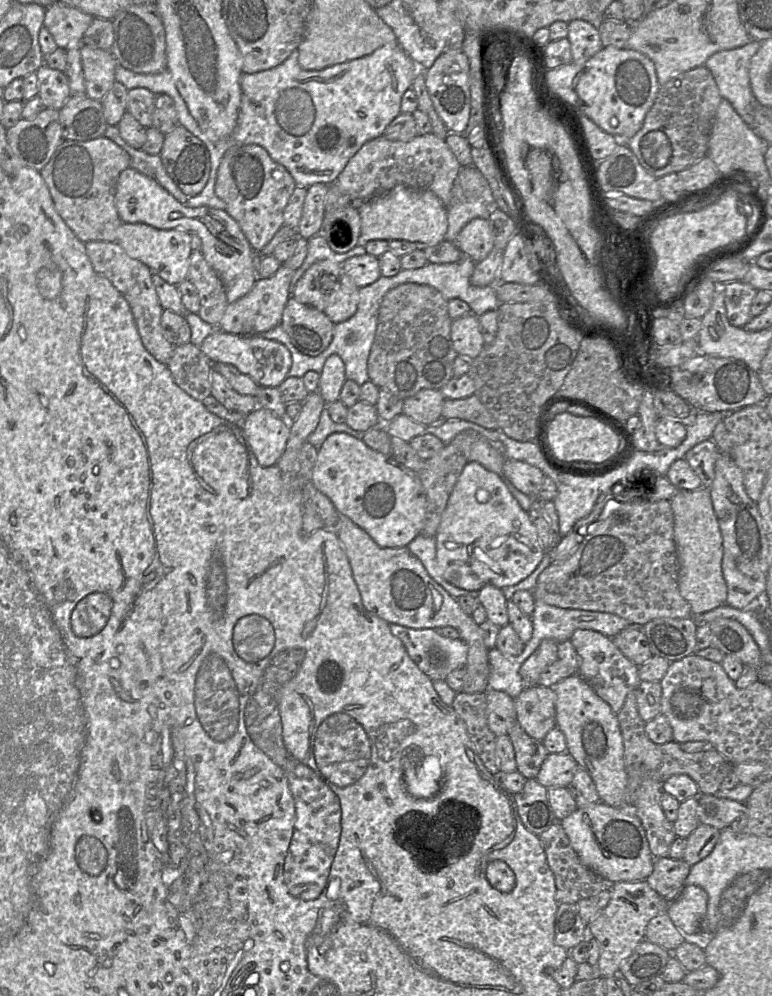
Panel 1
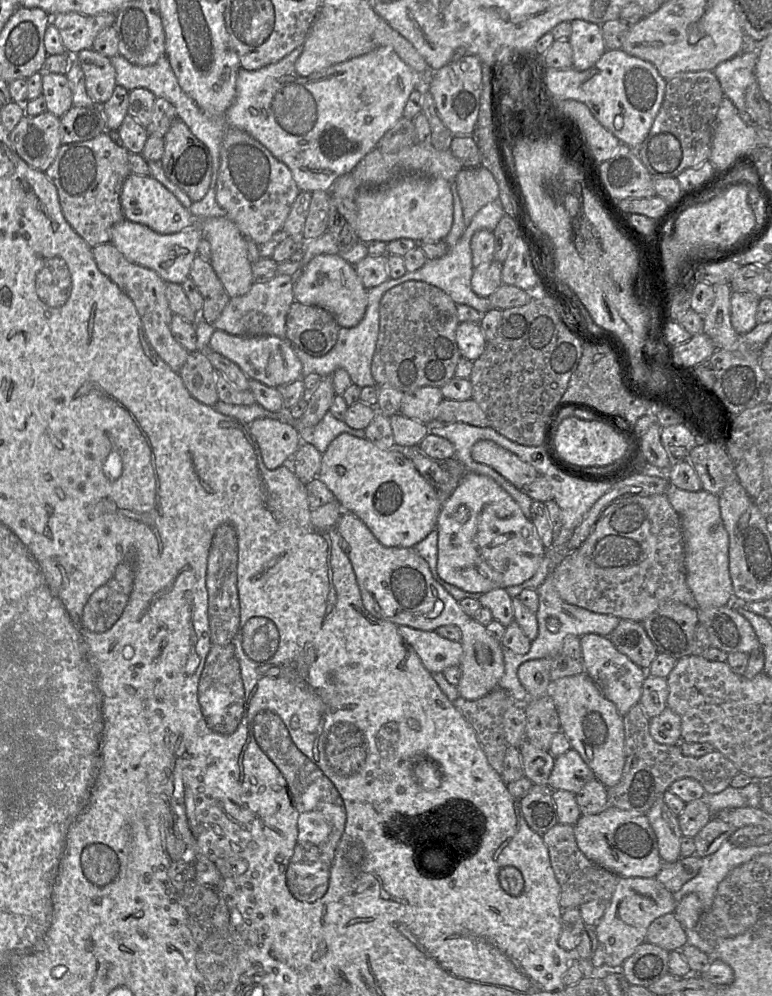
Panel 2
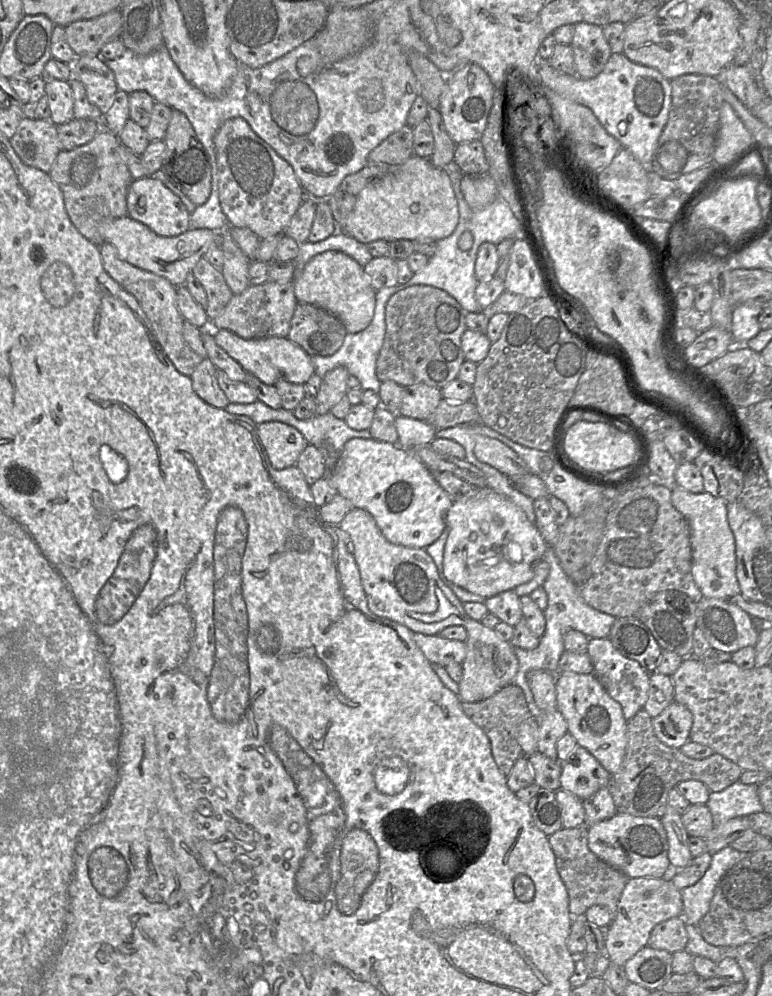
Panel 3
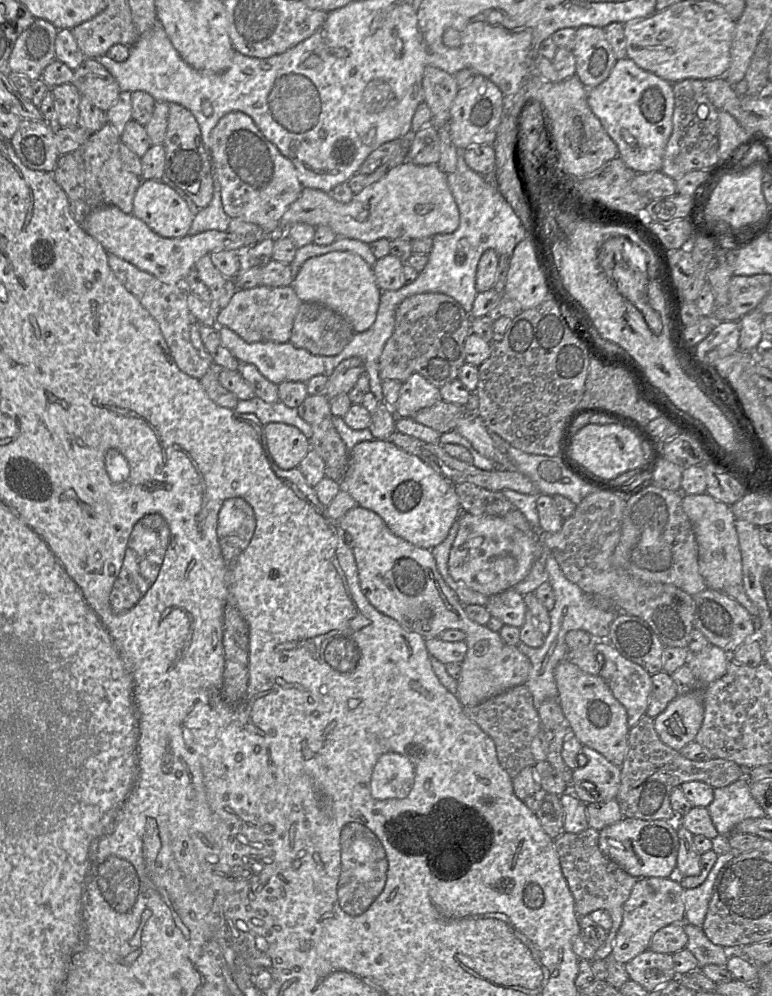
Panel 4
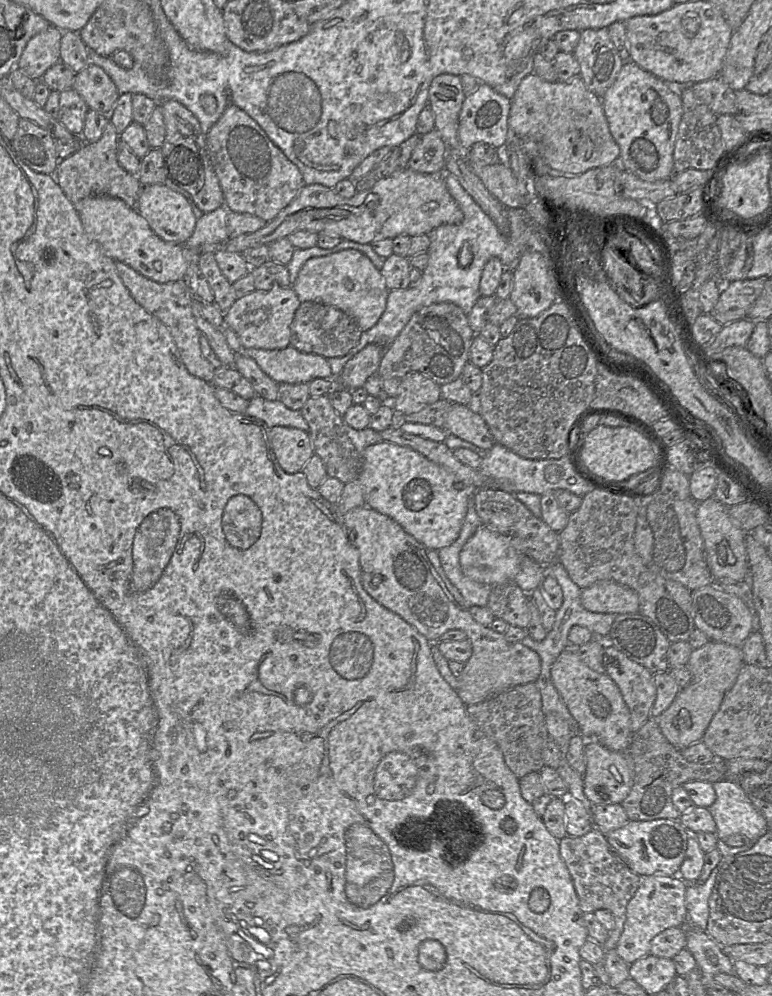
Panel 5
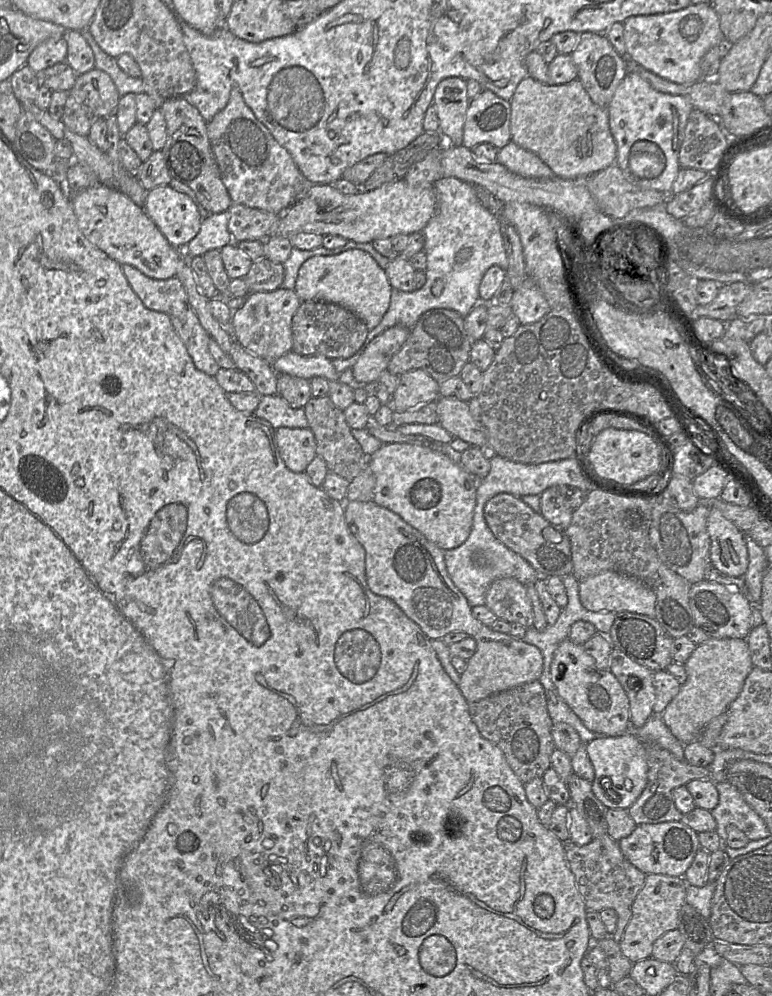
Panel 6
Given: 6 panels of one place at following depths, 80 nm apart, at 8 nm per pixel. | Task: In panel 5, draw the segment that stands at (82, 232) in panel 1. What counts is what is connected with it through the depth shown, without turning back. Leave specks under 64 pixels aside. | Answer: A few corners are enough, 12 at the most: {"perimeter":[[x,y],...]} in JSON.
{"perimeter":[[112,122],[53,176],[77,205],[110,196],[136,208],[143,188],[118,162]]}

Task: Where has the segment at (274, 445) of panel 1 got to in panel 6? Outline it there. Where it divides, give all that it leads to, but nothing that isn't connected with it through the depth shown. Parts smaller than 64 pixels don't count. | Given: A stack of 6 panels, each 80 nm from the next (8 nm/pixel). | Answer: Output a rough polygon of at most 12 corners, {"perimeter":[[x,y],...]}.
{"perimeter":[[279,427],[275,440],[292,472],[304,472],[316,456],[309,427]]}

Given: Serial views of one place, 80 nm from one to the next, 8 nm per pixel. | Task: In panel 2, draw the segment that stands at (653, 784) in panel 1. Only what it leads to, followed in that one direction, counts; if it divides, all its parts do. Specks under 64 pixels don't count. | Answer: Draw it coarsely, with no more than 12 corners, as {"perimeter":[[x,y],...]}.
{"perimeter":[[663,797],[645,815],[663,863],[681,858],[678,817]]}

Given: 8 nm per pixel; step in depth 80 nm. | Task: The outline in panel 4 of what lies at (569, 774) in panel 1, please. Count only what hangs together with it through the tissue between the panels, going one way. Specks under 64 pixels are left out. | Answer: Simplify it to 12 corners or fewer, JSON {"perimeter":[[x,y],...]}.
{"perimeter":[[583,745],[571,793],[585,804],[615,799],[621,767]]}

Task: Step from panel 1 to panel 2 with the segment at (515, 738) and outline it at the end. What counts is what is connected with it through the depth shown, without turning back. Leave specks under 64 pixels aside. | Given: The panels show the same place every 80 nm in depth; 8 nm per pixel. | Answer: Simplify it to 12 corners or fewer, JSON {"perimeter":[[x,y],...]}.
{"perimeter":[[525,739],[518,748],[524,776],[547,785],[555,758]]}

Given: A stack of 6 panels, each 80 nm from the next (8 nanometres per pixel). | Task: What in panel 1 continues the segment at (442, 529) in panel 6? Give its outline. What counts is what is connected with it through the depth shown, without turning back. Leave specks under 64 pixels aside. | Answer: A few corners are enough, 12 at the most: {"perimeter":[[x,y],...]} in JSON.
{"perimeter":[[343,432],[310,481],[380,547],[422,531],[417,473]]}

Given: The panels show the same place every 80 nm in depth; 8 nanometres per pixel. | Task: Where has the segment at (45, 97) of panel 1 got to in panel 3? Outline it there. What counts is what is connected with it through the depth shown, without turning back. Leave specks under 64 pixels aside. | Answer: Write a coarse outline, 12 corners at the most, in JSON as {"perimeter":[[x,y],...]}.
{"perimeter":[[46,81],[50,120],[74,119],[69,81]]}

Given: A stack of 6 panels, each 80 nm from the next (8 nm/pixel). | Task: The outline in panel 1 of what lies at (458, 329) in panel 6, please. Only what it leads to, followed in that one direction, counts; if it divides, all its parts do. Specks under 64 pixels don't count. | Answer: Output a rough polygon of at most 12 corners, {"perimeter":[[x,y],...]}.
{"perimeter":[[389,290],[369,380],[402,400],[440,390],[458,356],[448,301]]}

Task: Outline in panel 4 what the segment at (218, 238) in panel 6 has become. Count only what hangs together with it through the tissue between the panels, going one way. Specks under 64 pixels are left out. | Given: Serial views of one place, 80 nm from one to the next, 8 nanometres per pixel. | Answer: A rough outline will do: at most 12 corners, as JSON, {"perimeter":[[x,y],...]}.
{"perimeter":[[212,170],[211,202],[194,216],[188,235],[226,232],[230,217],[224,212],[220,184]]}

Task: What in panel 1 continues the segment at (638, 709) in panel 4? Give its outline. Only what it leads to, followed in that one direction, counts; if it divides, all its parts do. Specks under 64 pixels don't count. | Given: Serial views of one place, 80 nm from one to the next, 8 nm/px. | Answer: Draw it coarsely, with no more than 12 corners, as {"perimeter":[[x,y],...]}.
{"perimeter":[[597,631],[569,639],[579,674],[617,714],[638,666]]}

